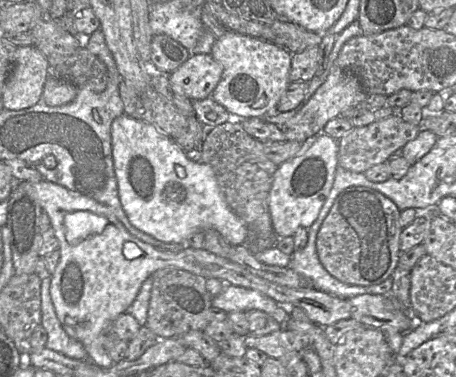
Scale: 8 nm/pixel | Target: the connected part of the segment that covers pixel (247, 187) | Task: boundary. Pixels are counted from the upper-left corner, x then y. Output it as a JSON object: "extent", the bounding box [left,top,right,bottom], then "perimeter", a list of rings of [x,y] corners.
{"extent":[201,122,279,254],"perimeter":[[[226,122],[207,129],[201,143],[201,162],[209,165],[215,174],[217,184],[225,202],[245,224],[247,236],[244,245],[252,254],[268,249],[275,244],[268,207],[269,192],[274,175],[279,168],[263,152],[262,144],[250,136],[241,123]]]}

